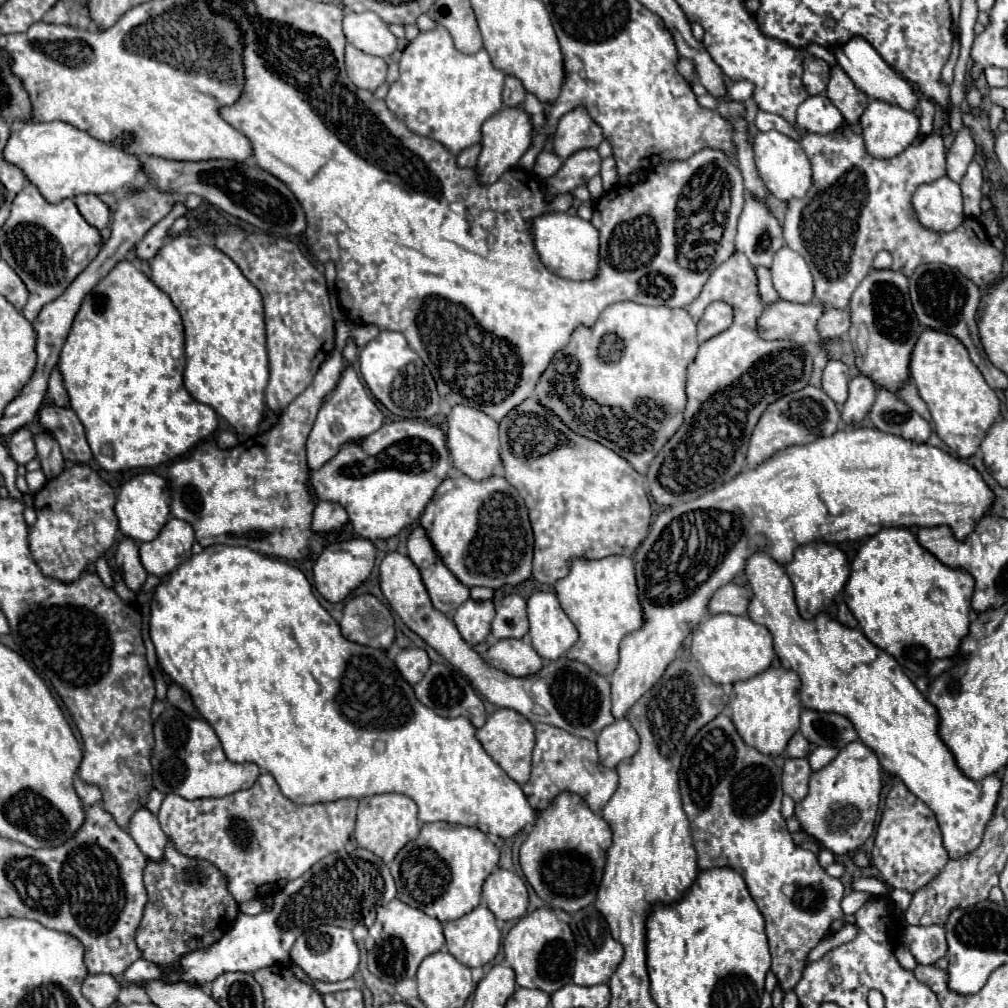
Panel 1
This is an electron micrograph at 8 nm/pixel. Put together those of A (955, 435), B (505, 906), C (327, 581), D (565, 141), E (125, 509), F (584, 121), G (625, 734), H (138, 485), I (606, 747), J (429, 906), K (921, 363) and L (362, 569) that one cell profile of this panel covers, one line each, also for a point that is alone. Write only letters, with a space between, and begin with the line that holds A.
A K
B
C L
D F
E H
G I
J

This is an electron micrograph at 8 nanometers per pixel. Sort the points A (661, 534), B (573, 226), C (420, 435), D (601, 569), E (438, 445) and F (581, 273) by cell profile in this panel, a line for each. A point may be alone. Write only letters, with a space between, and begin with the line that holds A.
A
B F
C E
D

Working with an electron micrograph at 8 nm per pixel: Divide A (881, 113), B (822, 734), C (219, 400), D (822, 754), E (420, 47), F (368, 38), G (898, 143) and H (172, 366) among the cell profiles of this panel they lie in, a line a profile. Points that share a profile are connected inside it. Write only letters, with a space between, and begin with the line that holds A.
A G
B
C
D
E
F
H

